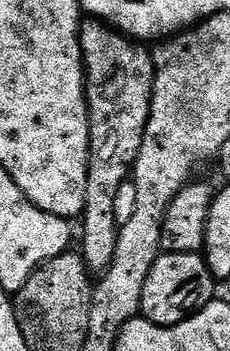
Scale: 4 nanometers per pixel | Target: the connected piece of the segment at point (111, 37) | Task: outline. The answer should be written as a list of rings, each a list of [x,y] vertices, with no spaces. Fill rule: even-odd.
[[[87,18],[79,25],[79,41],[83,55],[83,71],[87,78],[87,109],[89,110],[89,126],[91,127],[91,160],[89,178],[85,182],[85,206],[81,223],[83,223],[83,248],[81,255],[87,264],[87,271],[101,274],[113,262],[113,250],[117,250],[117,238],[121,225],[113,214],[113,198],[123,184],[128,183],[132,175],[132,165],[141,150],[141,142],[145,134],[145,126],[149,122],[151,95],[155,81],[155,67],[151,52],[142,43],[132,37],[123,35],[109,24],[94,18]]]

